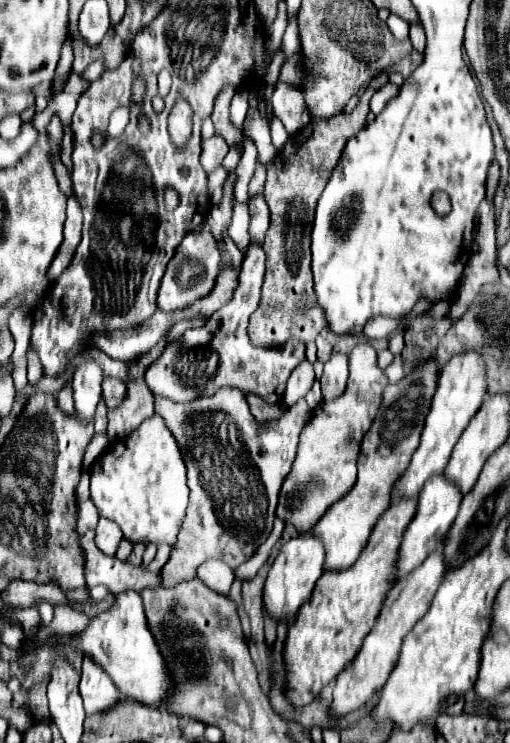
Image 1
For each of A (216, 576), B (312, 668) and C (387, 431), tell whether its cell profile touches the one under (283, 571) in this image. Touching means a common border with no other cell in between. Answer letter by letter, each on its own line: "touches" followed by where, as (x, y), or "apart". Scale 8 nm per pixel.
A: apart
B: touches (311, 593)
C: touches (323, 546)

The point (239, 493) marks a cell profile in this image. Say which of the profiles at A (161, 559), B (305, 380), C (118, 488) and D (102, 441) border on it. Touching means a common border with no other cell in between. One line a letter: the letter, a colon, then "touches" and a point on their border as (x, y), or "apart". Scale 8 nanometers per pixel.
A: touches (167, 561)
B: touches (295, 403)
C: touches (185, 471)
D: apart

